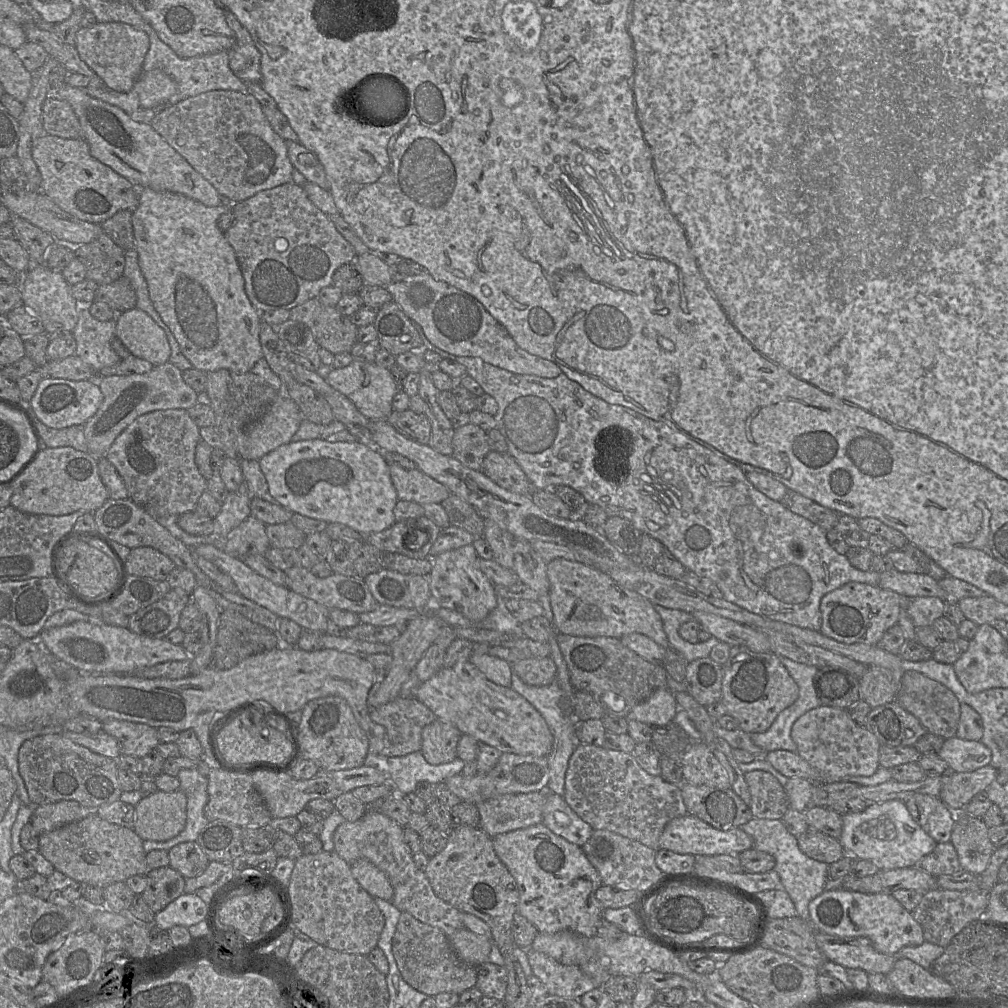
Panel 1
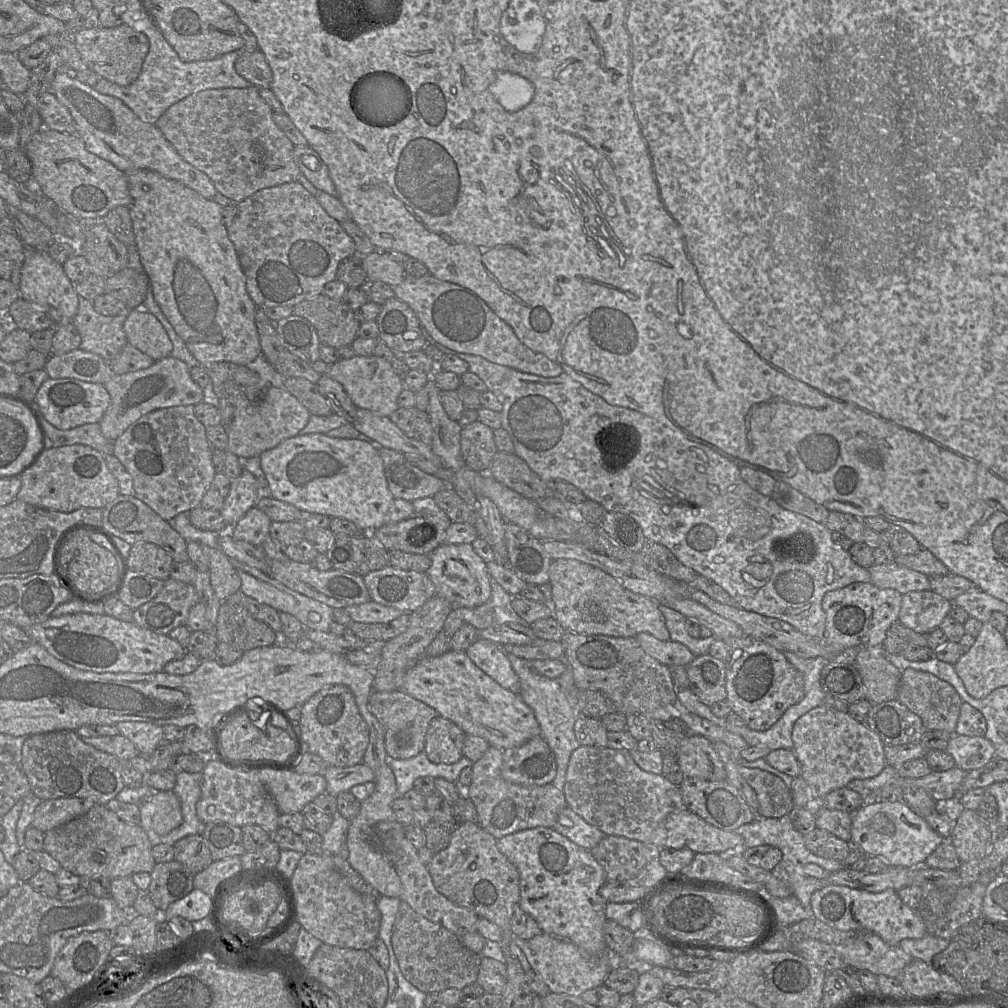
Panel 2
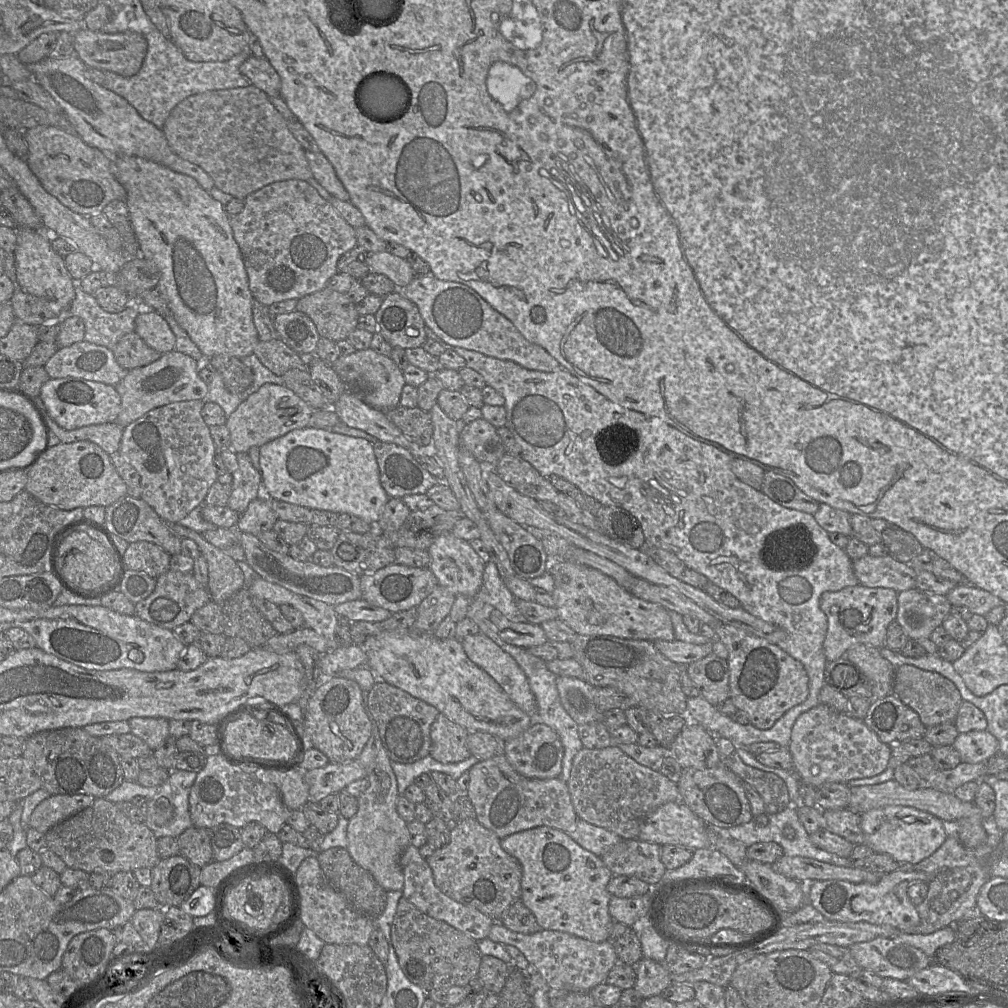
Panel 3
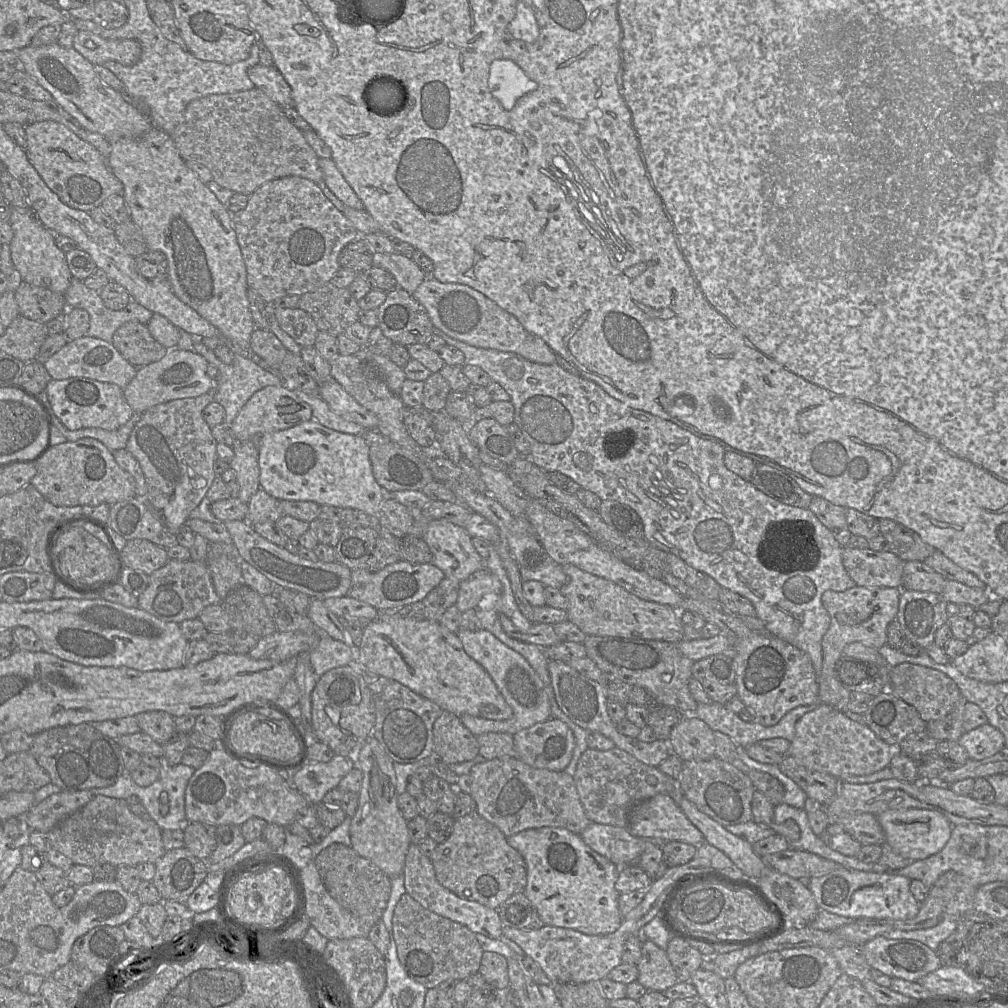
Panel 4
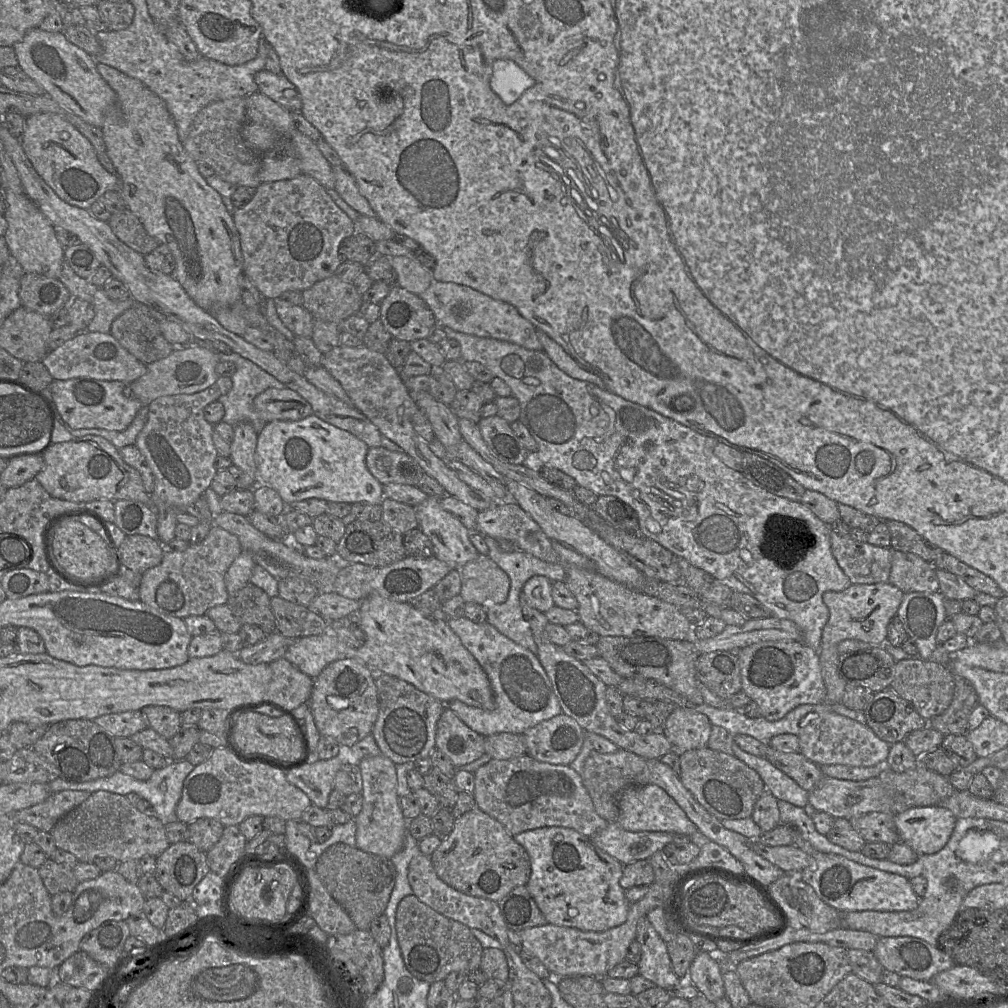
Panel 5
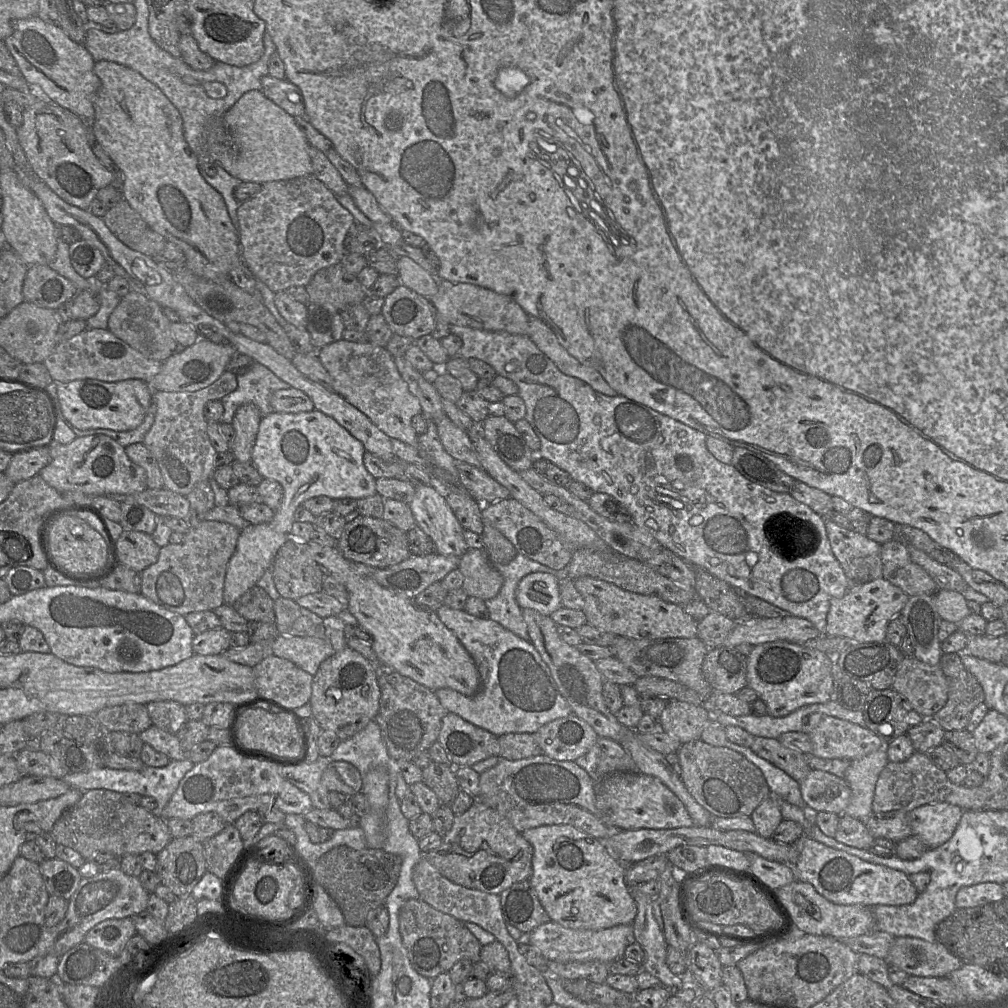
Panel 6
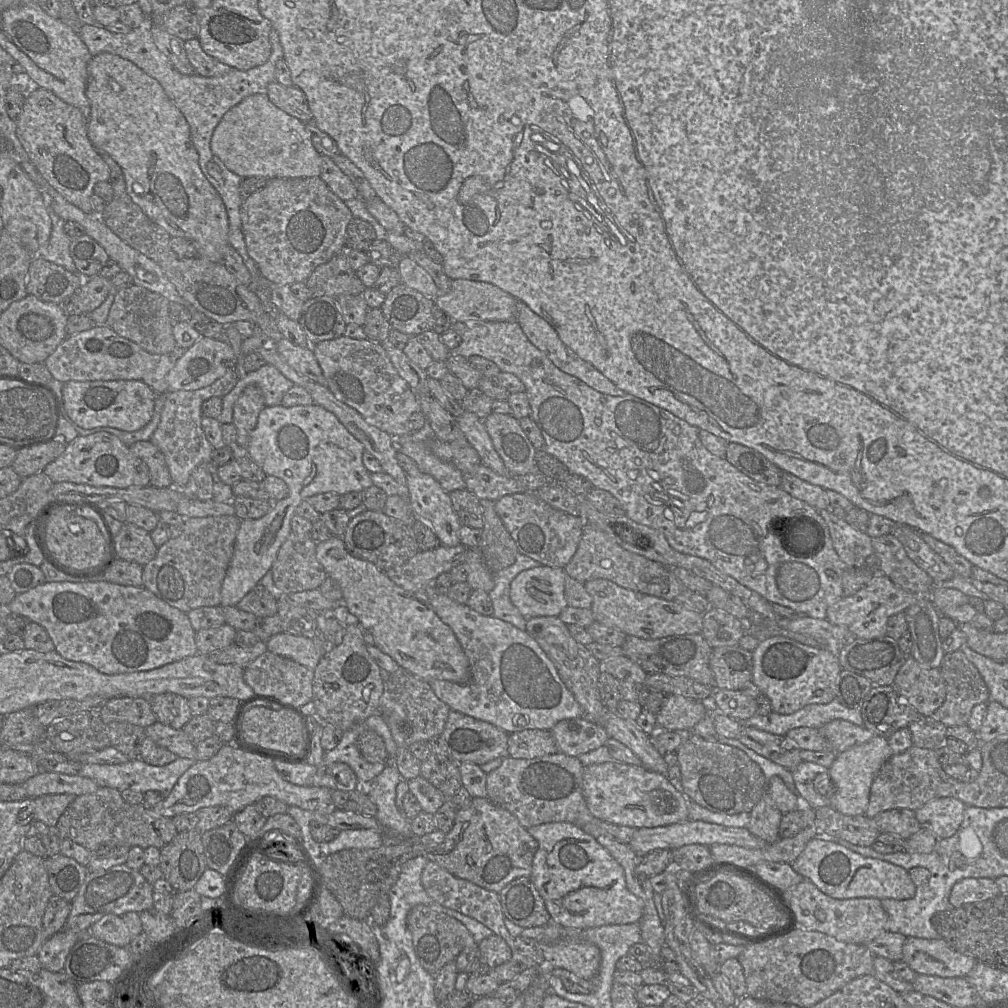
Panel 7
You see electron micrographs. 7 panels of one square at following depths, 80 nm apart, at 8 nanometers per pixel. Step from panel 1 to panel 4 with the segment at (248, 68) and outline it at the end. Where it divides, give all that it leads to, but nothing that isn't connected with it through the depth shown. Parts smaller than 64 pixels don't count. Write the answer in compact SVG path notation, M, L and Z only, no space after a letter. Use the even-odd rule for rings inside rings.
M259 63L249 68L248 76L255 87L281 108L293 107L291 87L275 65L264 66Z

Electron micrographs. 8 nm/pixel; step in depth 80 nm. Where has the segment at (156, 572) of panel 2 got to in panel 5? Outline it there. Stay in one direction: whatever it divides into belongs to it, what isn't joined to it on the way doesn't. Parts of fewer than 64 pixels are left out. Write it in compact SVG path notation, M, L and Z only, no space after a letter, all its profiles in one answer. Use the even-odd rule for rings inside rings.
M126 535L118 548L124 568L137 573L160 564L165 552L158 539L144 535Z

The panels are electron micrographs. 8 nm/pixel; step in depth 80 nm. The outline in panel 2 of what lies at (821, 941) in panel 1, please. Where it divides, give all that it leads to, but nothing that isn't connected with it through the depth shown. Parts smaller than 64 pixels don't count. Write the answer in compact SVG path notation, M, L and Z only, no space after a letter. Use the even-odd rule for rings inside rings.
M856 933L844 942L831 946L841 956L847 966L854 970L869 970L876 976L886 975L891 978L897 978L914 959L911 955L904 952L899 945L890 946L873 933Z

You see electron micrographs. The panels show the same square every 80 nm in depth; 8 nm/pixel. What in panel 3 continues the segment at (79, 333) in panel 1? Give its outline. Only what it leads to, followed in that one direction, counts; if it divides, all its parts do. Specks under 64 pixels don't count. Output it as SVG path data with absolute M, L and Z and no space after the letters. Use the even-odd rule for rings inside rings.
M76 284L75 297L68 315L81 318L85 325L84 341L104 346L113 351L117 342L135 330L135 319L140 314L139 298L129 298L126 308L119 313L105 311L94 295L86 293Z

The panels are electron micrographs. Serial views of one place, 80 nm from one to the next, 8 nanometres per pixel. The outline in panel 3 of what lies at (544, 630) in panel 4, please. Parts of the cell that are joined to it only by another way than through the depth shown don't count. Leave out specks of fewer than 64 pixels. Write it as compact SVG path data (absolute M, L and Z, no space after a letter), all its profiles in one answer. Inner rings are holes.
M498 610L490 614L490 620L497 627L499 637L505 643L527 649L548 641L539 624L512 622Z

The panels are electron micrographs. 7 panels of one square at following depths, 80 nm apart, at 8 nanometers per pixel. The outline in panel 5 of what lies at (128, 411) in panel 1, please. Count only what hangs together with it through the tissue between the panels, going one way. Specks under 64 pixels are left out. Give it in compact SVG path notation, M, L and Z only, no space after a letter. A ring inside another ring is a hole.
M201 346L173 350L166 358L148 364L147 372L127 386L130 386L131 395L140 401L142 406L147 406L162 396L203 391L213 385L219 377L215 371L216 365L220 362L218 353L220 352Z

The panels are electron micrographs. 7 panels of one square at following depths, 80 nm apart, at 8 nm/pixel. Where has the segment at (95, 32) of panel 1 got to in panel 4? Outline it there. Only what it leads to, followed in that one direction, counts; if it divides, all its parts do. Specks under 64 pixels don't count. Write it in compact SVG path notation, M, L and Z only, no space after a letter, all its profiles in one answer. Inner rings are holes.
M78 31L73 48L94 65L116 61L125 66L136 64L141 57L141 44L134 39L104 39L91 31Z

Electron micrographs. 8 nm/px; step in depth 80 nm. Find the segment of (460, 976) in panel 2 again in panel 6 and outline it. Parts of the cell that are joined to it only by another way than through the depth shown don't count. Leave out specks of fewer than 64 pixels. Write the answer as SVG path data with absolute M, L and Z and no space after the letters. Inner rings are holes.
M420 898L408 899L402 904L399 929L411 966L426 978L434 979L440 973L449 972L461 959L468 959L473 963L480 960L482 945L464 923L435 909Z

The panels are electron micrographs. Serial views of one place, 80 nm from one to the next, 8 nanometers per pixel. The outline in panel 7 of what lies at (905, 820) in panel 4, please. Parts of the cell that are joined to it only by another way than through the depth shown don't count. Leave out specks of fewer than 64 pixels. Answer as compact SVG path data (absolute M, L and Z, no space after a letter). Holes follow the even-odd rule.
M952 797L931 800L915 810L922 829L931 831L938 840L954 835L964 818L966 805Z

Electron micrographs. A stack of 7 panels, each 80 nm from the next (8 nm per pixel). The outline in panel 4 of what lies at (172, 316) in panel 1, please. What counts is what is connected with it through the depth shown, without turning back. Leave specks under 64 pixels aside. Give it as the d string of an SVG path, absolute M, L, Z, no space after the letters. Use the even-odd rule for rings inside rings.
M153 126L141 137L112 141L108 166L123 184L122 195L129 217L140 229L148 250L165 254L168 280L174 294L219 330L220 337L202 338L203 344L211 350L225 343L249 347L255 325L247 298L246 266L232 226L231 213L199 176L188 168L171 135Z

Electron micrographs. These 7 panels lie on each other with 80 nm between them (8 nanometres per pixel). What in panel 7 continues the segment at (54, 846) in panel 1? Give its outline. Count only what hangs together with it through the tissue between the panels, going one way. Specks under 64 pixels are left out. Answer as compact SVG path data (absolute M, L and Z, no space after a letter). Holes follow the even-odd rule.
M99 787L90 794L76 796L62 813L55 827L60 839L69 839L89 851L100 845L139 846L143 849L154 846L161 849L178 833L172 818L160 816L144 804L129 804L120 791L110 787Z

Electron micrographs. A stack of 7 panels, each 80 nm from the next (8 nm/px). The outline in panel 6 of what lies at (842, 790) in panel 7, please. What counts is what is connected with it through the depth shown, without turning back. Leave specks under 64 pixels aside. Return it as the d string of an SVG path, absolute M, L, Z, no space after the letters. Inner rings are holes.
M887 745L861 758L852 760L844 779L851 789L851 797L844 815L865 820L872 812L872 804L877 780L889 762Z

